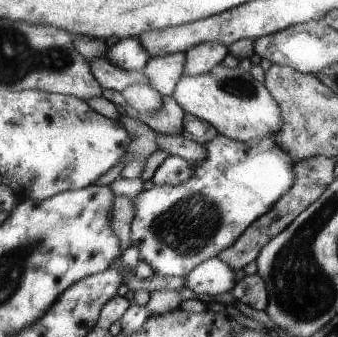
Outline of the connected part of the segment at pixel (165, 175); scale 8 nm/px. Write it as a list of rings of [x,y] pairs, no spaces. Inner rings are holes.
[[[170,155],[156,169],[152,182],[154,185],[181,185],[192,180],[197,173],[197,164],[180,156]]]

